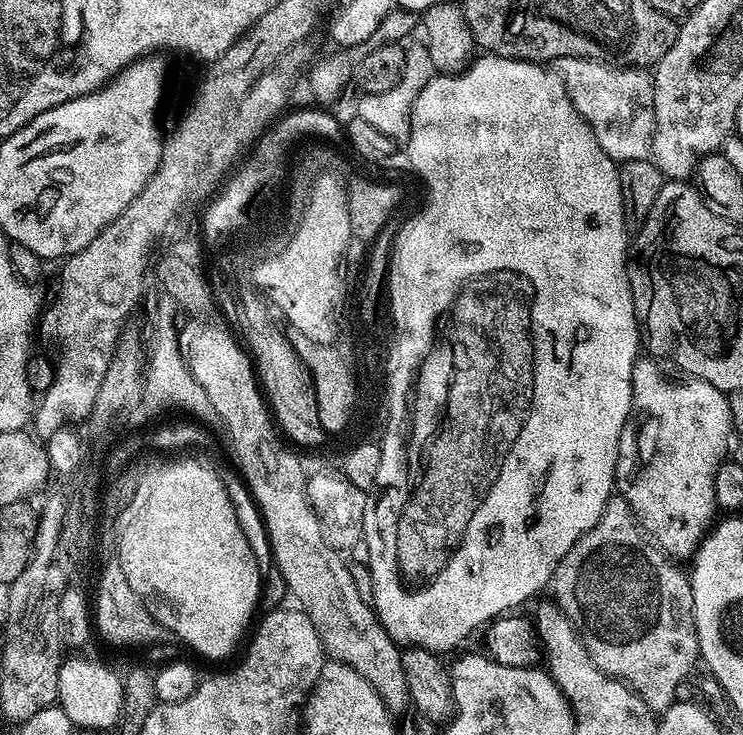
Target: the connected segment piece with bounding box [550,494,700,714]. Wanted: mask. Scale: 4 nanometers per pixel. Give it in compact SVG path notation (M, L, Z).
M613 494L606 502L606 506L602 510L602 514L594 526L584 534L582 534L572 546L570 550L566 550L566 554L562 558L562 562L558 562L558 566L552 575L550 592L553 592L555 603L560 605L566 619L571 622L572 627L576 629L577 636L584 644L585 650L588 651L588 656L596 663L598 670L602 670L606 674L610 674L615 680L622 680L633 692L638 694L638 698L642 698L642 702L646 702L646 706L654 714L663 714L669 706L677 703L675 698L675 690L678 684L683 680L689 679L692 676L692 667L698 664L700 647L698 646L698 638L696 637L696 627L694 626L694 598L692 597L692 581L687 575L684 576L676 568L669 557L665 556L655 544L646 539L645 533L642 531L639 524L636 523L636 518L632 514L628 503L624 501L619 494Z

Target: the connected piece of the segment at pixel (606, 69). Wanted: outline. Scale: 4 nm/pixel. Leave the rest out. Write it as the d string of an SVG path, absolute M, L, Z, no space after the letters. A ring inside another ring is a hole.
M557 56L551 61L551 71L562 78L566 86L566 94L570 102L574 102L574 110L582 114L584 121L592 127L594 138L610 159L623 162L625 160L647 160L652 151L652 133L656 131L656 115L654 114L654 90L652 76L643 68L617 68L605 64L603 60L587 60L577 56Z

